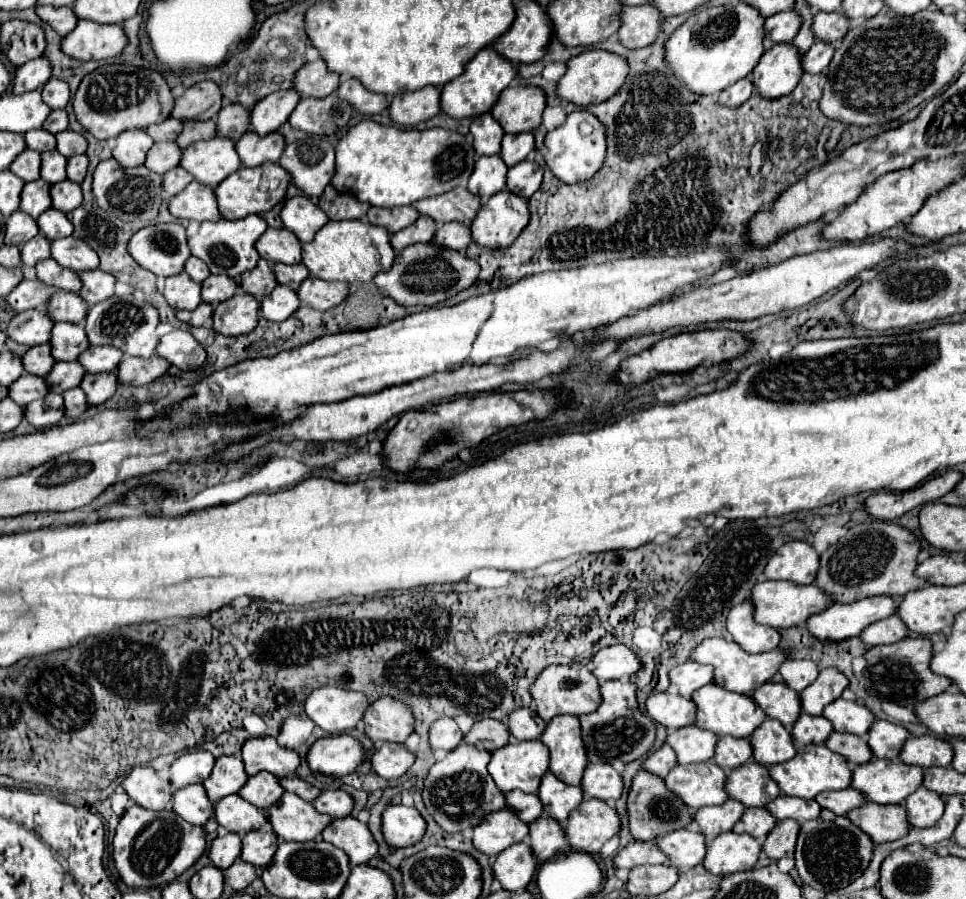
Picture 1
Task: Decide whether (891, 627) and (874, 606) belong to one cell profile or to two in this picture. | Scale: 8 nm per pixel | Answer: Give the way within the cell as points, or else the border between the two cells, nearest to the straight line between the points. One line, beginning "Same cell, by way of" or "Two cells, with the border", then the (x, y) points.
Two cells, with the border (860, 636), (860, 634), (863, 633), (863, 631), (869, 625), (872, 625), (877, 621), (881, 621), (881, 619), (886, 619), (887, 617), (896, 614)

